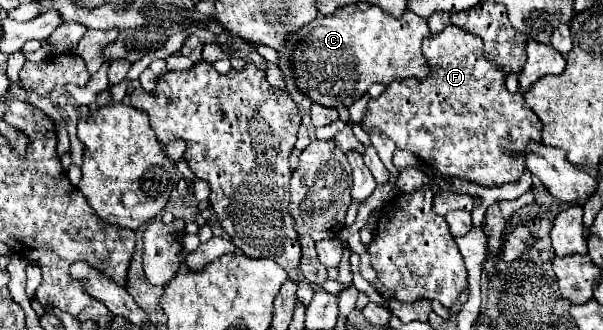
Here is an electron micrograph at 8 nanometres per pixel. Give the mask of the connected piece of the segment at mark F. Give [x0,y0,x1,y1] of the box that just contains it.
[360,26,540,186]

